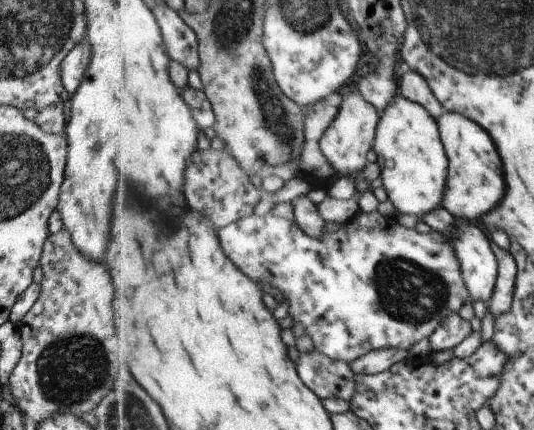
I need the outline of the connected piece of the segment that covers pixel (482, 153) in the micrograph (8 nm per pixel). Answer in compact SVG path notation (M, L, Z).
M445 110L438 122L451 162L443 205L457 218L475 219L473 221L480 224L483 217L490 214L506 195L502 157L490 132L468 116Z

